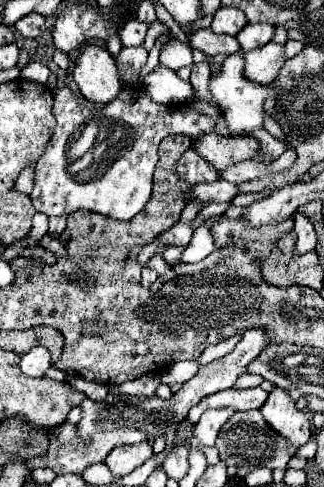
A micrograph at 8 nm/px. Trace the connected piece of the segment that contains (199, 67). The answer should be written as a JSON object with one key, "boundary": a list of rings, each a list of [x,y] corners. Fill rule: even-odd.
{"boundary":[[[197,62],[191,66],[191,84],[193,88],[197,90],[197,94],[201,98],[207,98],[209,102],[213,102],[211,94],[209,94],[209,76],[211,76],[211,70],[209,70],[209,64],[207,62]]]}

